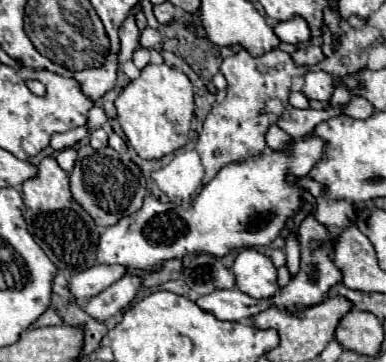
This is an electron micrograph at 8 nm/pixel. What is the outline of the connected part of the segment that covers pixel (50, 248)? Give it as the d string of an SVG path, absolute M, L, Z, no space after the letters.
M43 158L37 166L37 174L23 182L23 202L25 220L33 240L43 248L51 262L63 270L71 268L79 272L83 268L95 266L95 244L99 242L99 230L91 216L73 200L69 190L67 174L55 164L55 158Z

